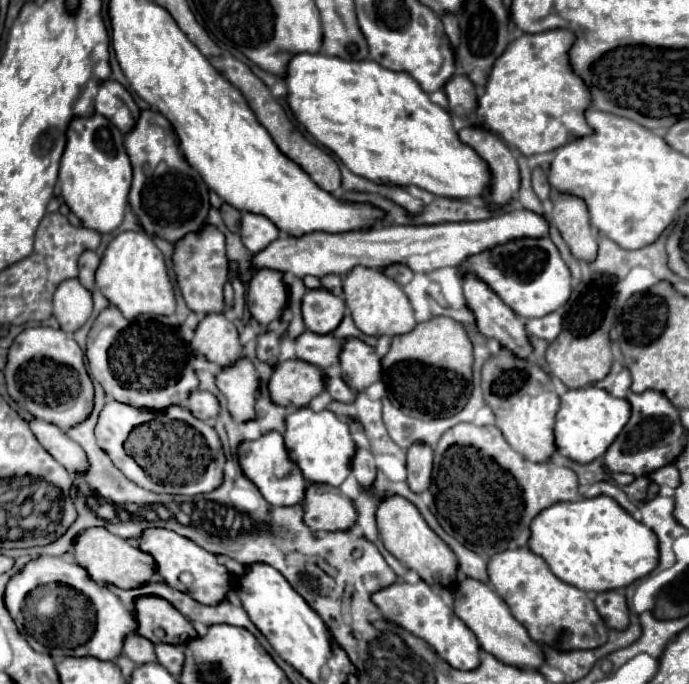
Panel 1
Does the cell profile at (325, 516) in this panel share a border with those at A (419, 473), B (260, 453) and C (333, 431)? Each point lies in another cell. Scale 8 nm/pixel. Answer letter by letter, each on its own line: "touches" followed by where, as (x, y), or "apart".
A: apart
B: touches (305, 491)
C: touches (322, 483)

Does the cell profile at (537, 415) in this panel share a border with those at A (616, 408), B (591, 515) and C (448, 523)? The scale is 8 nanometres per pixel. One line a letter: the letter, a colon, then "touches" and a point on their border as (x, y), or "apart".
A: touches (554, 424)
B: apart
C: touches (507, 441)

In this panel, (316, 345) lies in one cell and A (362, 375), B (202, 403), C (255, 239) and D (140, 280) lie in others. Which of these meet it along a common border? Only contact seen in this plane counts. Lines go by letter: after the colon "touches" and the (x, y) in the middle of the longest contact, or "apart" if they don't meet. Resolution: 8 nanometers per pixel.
A: touches (341, 353)
B: apart
C: apart
D: apart

